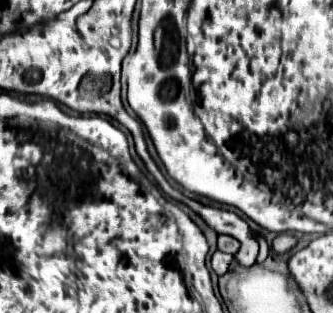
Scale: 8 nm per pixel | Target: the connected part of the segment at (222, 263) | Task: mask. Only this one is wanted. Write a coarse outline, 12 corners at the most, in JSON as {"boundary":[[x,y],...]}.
{"boundary":[[216,251],[211,258],[211,268],[217,276],[229,270],[233,256]]}

